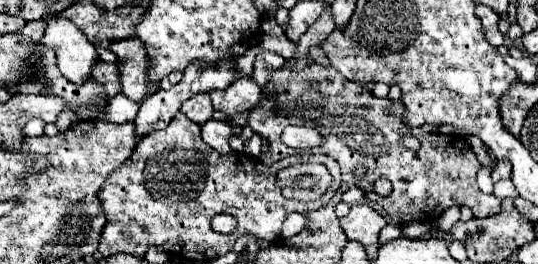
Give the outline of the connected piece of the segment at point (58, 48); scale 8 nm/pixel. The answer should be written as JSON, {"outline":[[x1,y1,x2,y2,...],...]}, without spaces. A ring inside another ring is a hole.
{"outline":[[50,17,42,45,56,53,60,73,74,85,84,85,92,77,92,67,100,61,96,47,68,19]]}

